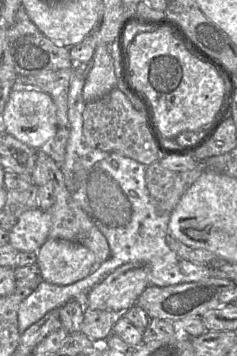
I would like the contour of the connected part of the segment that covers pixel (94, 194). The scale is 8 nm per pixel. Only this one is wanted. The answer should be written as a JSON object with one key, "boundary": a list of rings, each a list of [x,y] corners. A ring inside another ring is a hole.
{"boundary":[[[89,65],[74,68],[67,90],[70,134],[64,162],[58,165],[73,199],[107,239],[110,257],[86,278],[73,284],[63,286],[41,281],[19,305],[20,334],[49,311],[88,293],[115,269],[126,263],[140,262],[147,265],[150,269],[149,285],[159,287],[199,282],[213,277],[212,268],[183,259],[167,245],[166,236],[171,213],[159,214],[157,203],[160,201],[153,199],[146,187],[147,166],[118,153],[94,149],[85,142],[82,113],[86,103],[83,99],[83,87],[88,71]]]}

